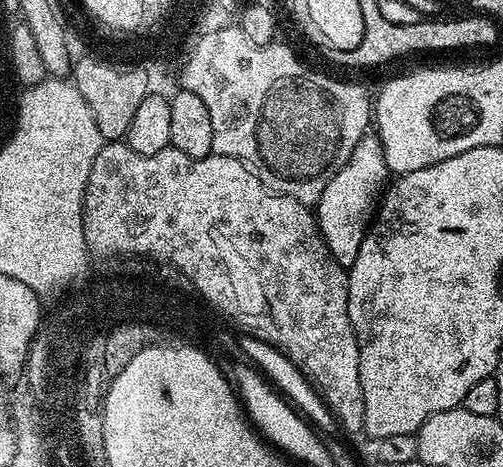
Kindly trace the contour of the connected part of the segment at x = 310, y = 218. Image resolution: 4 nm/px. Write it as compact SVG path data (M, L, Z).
M106 142L103 143L100 154L96 154L96 162L92 162L92 170L88 174L88 182L86 183L86 198L89 207L86 208L86 227L89 232L90 242L94 245L94 248L101 249L101 252L115 252L117 249L127 250L127 249L141 249L141 252L150 252L161 253L162 256L173 257L173 260L177 261L178 264L183 265L186 269L186 272L190 272L190 276L197 281L199 288L202 292L205 292L206 296L210 297L210 300L217 302L218 305L221 305L222 308L227 309L229 312L246 313L247 317L252 321L259 323L260 326L264 326L264 335L267 338L273 338L276 341L275 347L283 353L288 359L290 359L296 367L306 376L306 379L317 389L319 393L324 397L325 403L328 405L330 411L334 414L339 421L342 420L346 423L346 428L350 432L359 432L361 433L364 429L364 394L362 393L362 387L360 386L360 354L358 353L358 339L354 333L354 327L352 322L348 318L348 286L346 285L348 279L347 269L342 268L340 265L333 260L333 254L329 252L328 246L325 244L325 240L322 237L321 230L318 228L318 218L317 215L307 205L300 203L296 198L291 196L285 196L279 192L273 192L270 188L265 188L258 177L250 171L246 165L241 164L236 158L228 158L227 156L221 154L211 154L200 158L199 160L193 160L188 158L188 154L180 154L180 150L176 150L172 147L167 147L160 150L156 154L148 154L147 156L141 156L132 150L126 142Z

